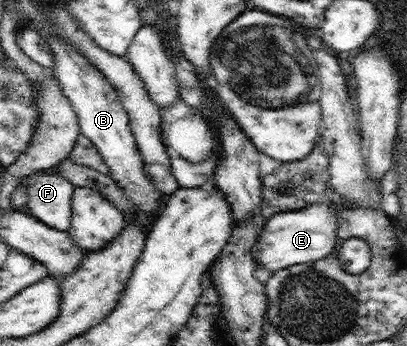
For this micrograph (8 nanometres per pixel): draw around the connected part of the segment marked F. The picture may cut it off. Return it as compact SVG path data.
M35 171L21 179L27 184L27 209L30 215L63 230L71 227L72 195L75 187L60 173Z

